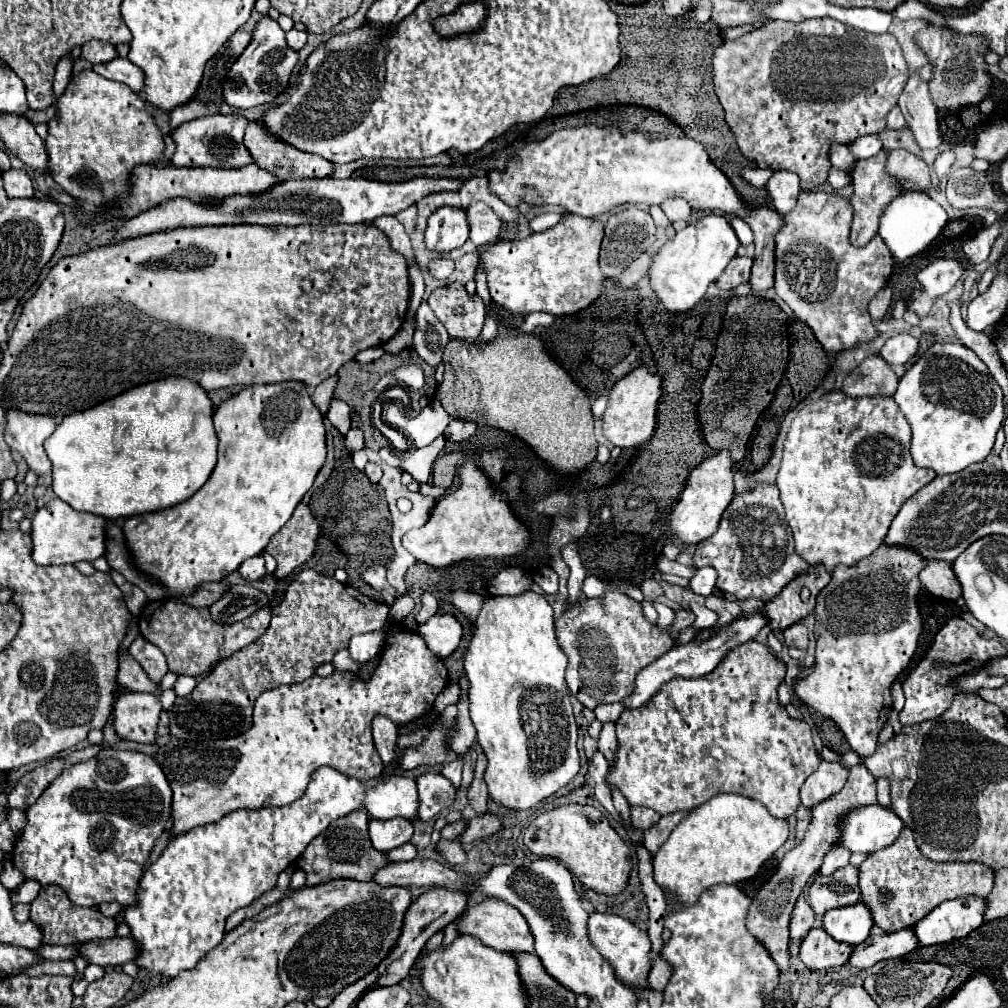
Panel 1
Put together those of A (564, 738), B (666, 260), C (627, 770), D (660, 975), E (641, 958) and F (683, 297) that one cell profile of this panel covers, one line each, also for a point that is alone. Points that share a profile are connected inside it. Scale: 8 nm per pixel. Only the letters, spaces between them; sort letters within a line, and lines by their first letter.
A
B F
C
D
E

